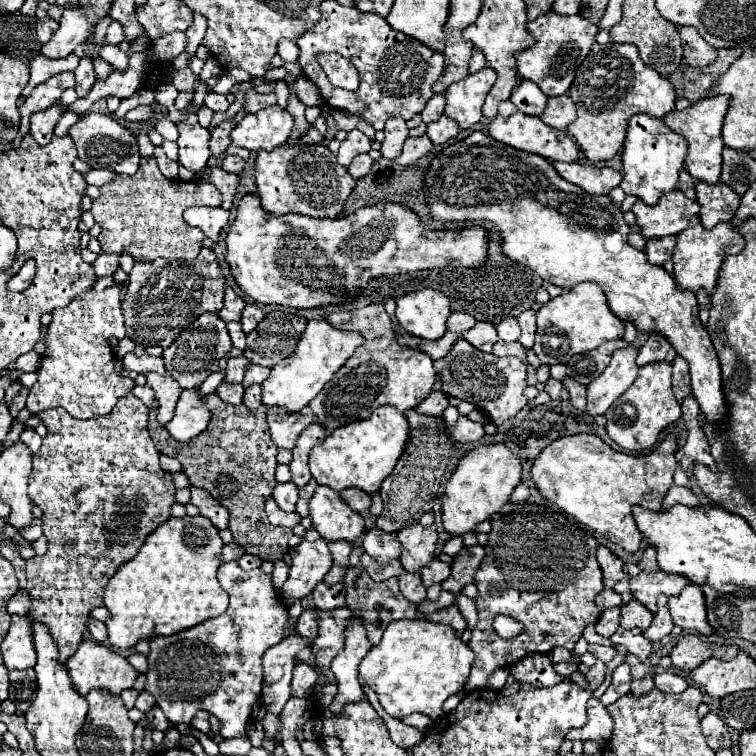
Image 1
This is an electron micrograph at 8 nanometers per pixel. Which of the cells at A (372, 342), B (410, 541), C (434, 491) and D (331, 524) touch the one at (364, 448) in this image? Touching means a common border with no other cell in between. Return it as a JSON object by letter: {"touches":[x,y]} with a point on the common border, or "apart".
{"A":{"touches":[369,416]},"B":"apart","C":{"touches":[401,452]},"D":{"touches":[330,487]}}

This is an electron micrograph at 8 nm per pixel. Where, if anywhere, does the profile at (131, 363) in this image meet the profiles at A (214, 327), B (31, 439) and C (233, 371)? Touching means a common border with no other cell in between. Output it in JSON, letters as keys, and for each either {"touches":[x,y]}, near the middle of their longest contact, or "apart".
{"A":{"touches":[163,363]},"B":"apart","C":"apart"}

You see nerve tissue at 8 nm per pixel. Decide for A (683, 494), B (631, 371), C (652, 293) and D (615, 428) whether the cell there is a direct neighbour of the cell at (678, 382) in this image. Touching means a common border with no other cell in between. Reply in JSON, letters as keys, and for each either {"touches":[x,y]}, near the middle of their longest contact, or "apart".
{"A":"apart","B":"apart","C":{"touches":[688,370]},"D":{"touches":[671,385]}}

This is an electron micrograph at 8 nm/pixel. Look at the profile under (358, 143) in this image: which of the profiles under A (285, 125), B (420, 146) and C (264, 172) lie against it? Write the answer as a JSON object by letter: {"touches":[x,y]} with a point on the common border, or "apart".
{"A":"apart","B":"apart","C":{"touches":[339,162]}}

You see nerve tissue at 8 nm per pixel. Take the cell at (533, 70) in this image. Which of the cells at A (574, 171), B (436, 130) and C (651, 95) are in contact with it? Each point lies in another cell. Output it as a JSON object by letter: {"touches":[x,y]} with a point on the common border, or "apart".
{"A":"apart","B":"apart","C":{"touches":[579,66]}}

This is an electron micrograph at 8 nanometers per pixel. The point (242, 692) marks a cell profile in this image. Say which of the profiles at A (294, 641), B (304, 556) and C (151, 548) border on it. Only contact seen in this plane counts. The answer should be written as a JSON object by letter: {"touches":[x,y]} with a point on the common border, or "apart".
{"A":{"touches":[262,668]},"B":{"touches":[284,600]},"C":{"touches":[206,619]}}

